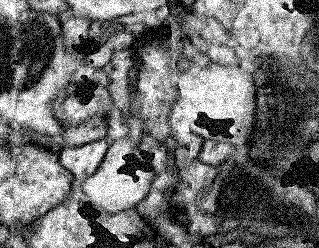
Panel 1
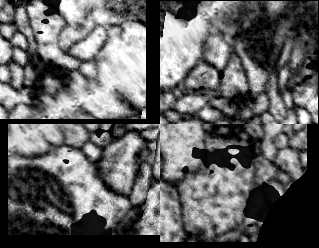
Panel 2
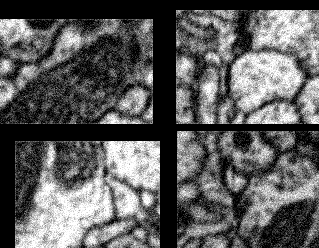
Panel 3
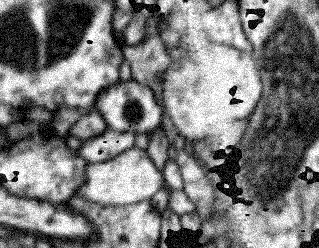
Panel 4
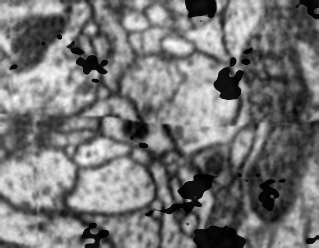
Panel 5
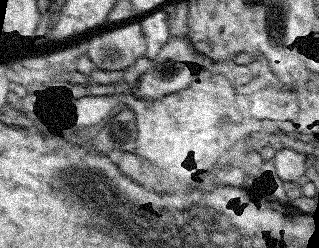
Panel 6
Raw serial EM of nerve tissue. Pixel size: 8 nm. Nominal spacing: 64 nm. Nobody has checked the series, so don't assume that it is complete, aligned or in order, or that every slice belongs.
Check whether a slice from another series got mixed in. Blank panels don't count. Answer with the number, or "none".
none

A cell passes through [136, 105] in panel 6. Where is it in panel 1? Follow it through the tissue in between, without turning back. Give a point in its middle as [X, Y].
[217, 106]

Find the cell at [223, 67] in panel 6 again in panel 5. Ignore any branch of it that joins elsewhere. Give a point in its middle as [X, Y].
[100, 43]

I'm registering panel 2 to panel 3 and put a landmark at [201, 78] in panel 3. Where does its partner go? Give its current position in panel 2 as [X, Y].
[229, 95]

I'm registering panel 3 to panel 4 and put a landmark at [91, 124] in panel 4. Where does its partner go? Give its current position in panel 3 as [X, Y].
[280, 139]

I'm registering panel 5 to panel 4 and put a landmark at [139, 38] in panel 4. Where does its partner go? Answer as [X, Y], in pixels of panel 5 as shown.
[108, 44]

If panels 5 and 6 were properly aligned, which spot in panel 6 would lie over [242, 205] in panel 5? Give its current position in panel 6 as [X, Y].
[68, 153]

